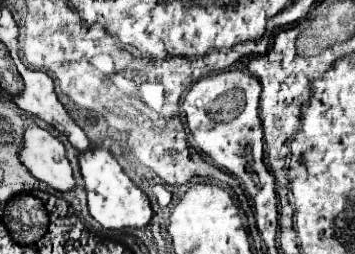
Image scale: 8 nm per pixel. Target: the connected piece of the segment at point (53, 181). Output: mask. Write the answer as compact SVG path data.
M36 124L26 126L20 160L38 180L46 182L50 188L58 192L76 190L76 178L66 158L64 144Z

